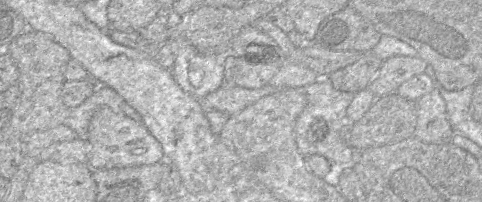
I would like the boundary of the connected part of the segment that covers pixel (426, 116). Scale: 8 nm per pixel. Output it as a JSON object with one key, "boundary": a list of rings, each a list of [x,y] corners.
{"boundary":[[[434,88],[416,101],[417,124],[414,136],[428,144],[450,142],[454,132],[446,111],[446,103],[440,92]]]}

